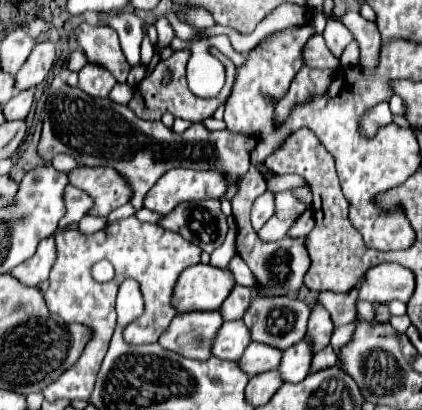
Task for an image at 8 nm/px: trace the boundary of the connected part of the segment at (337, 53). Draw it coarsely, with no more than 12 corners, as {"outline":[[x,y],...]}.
{"outline":[[327,20],[323,36],[335,58],[353,40],[341,22]]}

